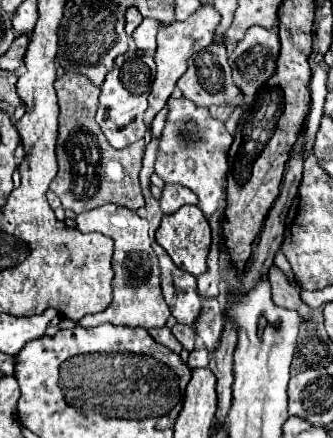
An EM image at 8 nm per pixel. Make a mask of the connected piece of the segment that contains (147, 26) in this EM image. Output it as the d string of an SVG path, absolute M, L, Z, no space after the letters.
M146 17L142 21L142 25L138 25L138 29L132 33L132 37L136 41L136 47L142 49L148 55L154 55L154 51L156 51L156 33L158 33L160 25L162 25L160 21Z

